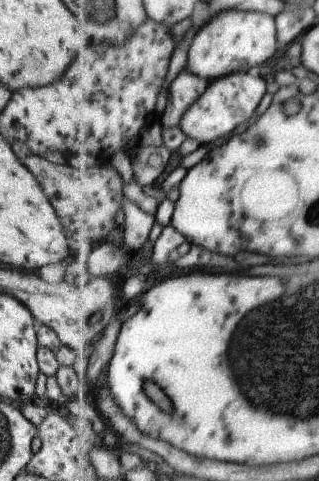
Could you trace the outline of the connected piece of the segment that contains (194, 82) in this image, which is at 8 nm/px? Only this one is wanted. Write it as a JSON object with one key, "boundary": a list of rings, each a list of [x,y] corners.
{"boundary":[[[187,67],[174,79],[174,83],[170,85],[169,93],[171,97],[168,99],[166,110],[163,113],[163,127],[173,127],[180,125],[181,118],[186,112],[186,109],[191,107],[192,103],[207,89],[209,81],[197,74],[191,73]]]}

